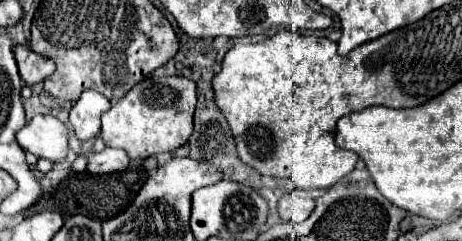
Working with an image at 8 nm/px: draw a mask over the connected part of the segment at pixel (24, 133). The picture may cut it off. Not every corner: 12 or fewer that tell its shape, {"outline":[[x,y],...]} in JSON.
{"outline":[[37,114],[17,132],[25,152],[67,156],[67,126]]}

